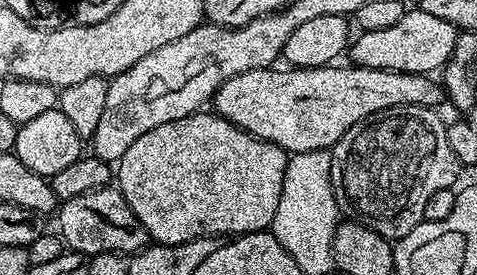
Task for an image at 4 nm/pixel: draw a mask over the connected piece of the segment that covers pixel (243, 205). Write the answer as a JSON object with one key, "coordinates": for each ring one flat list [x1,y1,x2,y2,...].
{"coordinates":[[199,111,184,119,172,119,172,123,160,123,160,127,152,127,152,131,140,135,140,139,136,139,136,143,132,143,132,147,128,147,128,151,124,151,124,155,116,163,116,188,124,195,128,207,136,211,136,219,140,219,151,242,160,245,179,245,201,237,226,239,231,235,261,233,273,226,276,207,280,204,280,191,284,191,287,160,288,154,280,147,276,147,276,143,261,141,259,137,252,136,248,131,237,129,231,121,218,116,213,111]]}

